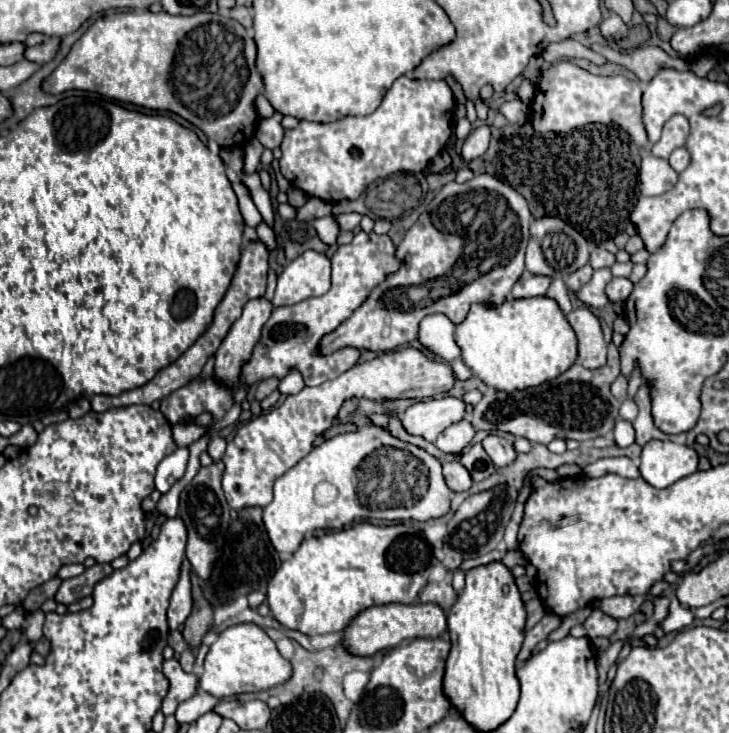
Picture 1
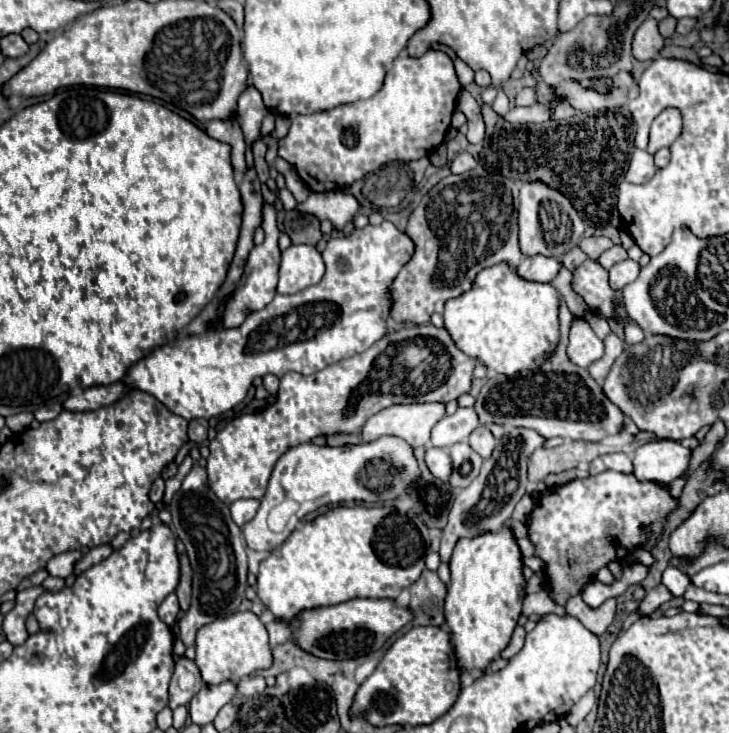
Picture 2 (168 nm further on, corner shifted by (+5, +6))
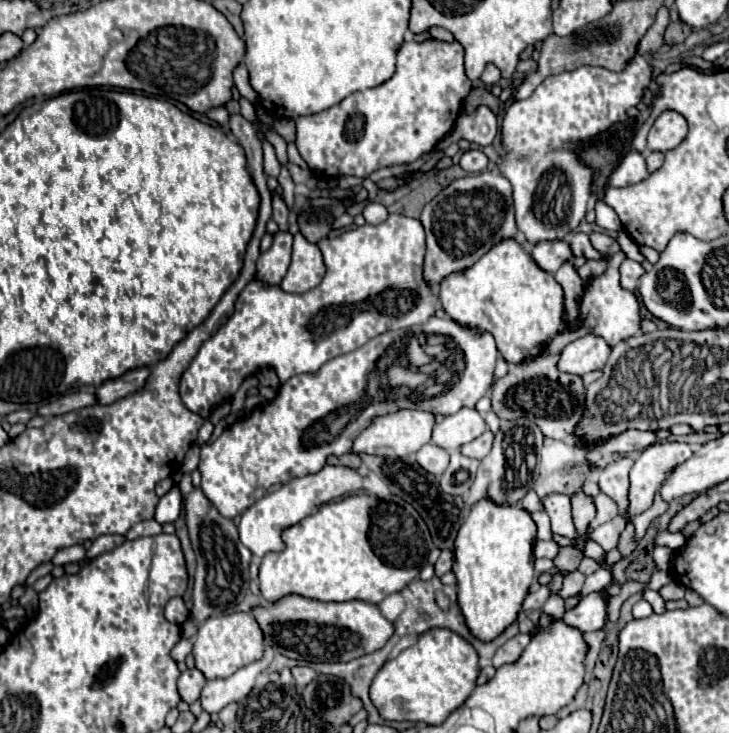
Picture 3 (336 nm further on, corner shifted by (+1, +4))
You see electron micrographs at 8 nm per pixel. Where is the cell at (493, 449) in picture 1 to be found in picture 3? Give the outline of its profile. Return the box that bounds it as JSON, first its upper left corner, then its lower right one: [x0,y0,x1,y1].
[461,430,493,460]

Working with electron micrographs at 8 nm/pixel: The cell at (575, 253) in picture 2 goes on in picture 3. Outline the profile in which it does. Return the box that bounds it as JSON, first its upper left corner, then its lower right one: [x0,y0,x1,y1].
[571,232,609,260]

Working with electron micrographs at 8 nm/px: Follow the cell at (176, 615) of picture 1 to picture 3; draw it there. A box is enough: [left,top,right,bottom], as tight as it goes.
[165,598,189,624]

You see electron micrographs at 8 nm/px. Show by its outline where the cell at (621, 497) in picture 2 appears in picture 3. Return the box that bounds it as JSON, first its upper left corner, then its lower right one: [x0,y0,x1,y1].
[571,494,595,534]

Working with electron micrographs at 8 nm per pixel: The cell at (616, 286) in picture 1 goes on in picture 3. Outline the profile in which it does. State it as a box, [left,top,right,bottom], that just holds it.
[621,260,645,290]

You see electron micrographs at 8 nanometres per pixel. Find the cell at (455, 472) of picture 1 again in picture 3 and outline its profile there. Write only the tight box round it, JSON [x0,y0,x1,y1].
[415,444,449,476]

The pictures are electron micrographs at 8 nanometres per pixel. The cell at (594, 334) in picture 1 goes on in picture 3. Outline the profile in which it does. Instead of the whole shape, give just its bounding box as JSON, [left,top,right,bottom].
[557,334,611,374]

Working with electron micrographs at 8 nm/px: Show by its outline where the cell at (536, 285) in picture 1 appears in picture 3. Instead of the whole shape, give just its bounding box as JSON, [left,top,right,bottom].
[531,240,573,274]

